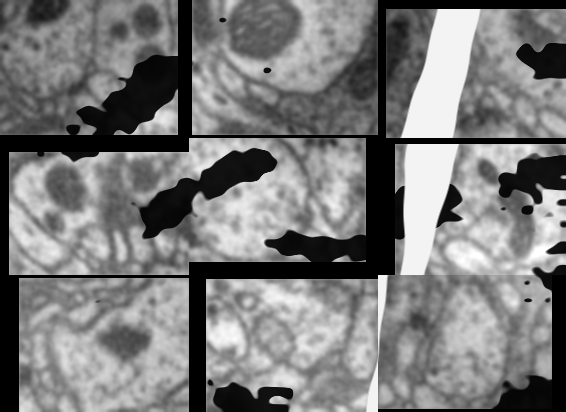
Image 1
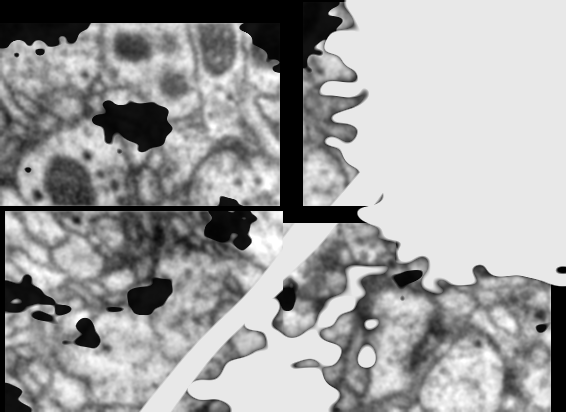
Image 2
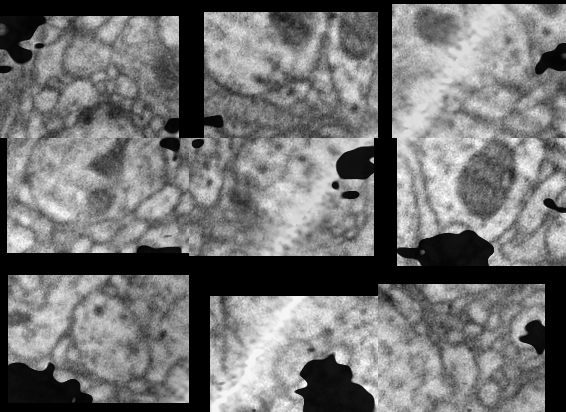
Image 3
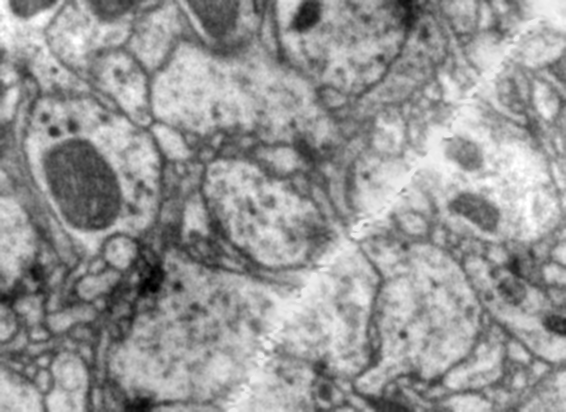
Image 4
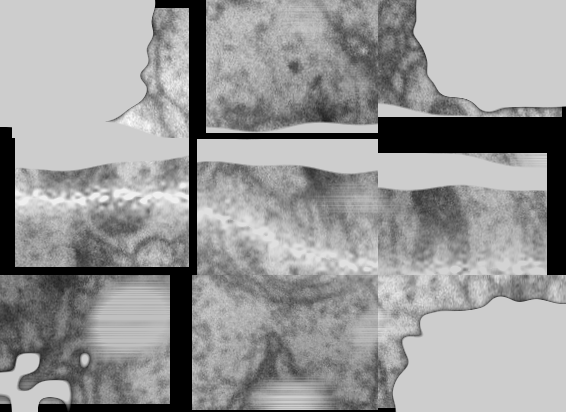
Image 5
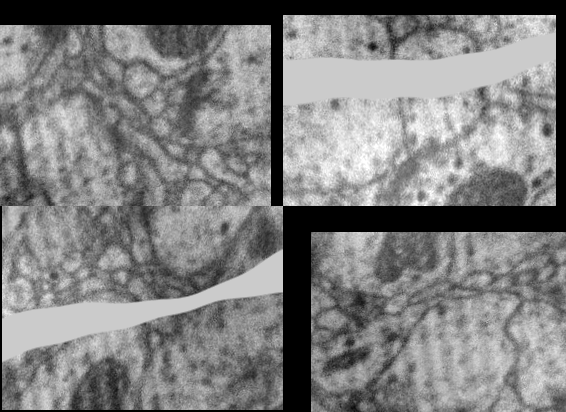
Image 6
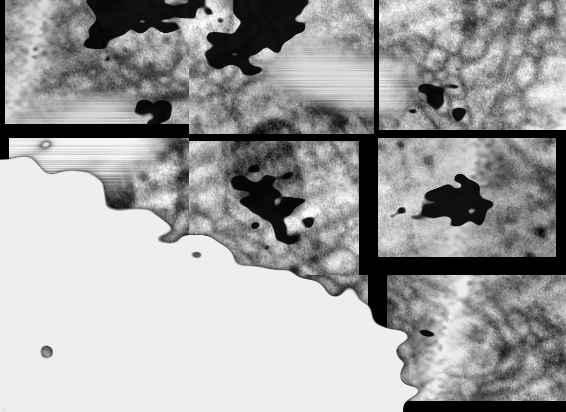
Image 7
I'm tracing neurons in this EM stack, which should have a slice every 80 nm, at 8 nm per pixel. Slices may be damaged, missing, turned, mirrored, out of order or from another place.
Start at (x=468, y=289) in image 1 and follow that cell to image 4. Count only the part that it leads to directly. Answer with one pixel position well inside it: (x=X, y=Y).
(x=485, y=368)

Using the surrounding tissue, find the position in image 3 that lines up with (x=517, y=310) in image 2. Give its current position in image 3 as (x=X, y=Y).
(x=63, y=248)

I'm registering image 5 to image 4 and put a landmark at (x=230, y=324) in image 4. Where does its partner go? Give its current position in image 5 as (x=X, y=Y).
(x=248, y=334)

